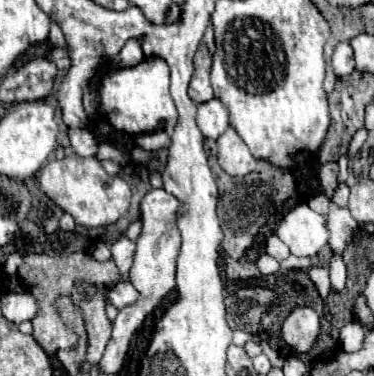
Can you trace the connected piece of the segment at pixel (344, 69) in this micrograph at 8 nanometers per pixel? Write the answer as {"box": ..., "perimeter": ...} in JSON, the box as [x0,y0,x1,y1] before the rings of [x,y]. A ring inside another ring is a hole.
{"box":[331,43,355,77],"perimeter":[[[337,43],[331,67],[333,67],[337,77],[345,77],[345,75],[353,73],[355,61],[353,61],[353,49],[351,49],[349,43]]]}

